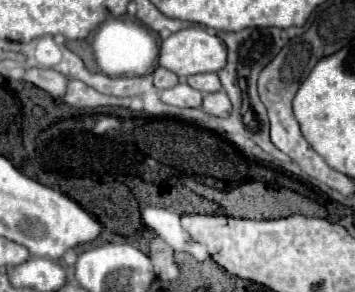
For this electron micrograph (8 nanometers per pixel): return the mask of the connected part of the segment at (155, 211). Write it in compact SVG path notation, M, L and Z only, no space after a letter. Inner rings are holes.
M146 208L142 210L142 220L154 234L158 234L168 246L172 246L174 252L186 252L198 262L210 258L206 246L200 246L200 242L196 242L180 226L180 216L176 212L168 212L164 208Z

